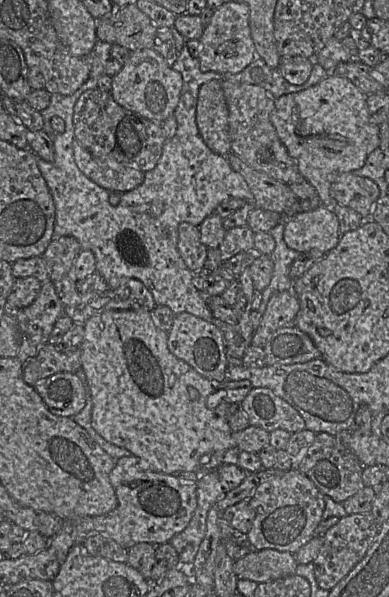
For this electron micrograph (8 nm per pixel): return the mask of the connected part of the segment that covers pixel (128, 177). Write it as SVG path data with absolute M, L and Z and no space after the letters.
M76 138L73 140L73 153L78 168L89 179L108 191L128 192L144 180L145 172L108 158L94 157Z

